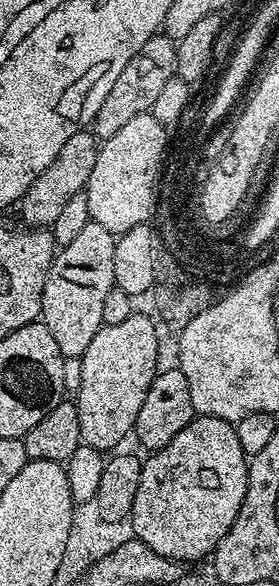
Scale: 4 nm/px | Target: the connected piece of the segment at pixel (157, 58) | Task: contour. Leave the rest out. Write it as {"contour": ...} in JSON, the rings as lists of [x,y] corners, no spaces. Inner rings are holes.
{"contour":[[[156,34],[140,46],[140,50],[120,70],[112,90],[108,90],[108,98],[104,98],[100,110],[96,110],[92,121],[92,131],[99,141],[112,138],[131,118],[150,112],[153,109],[164,82],[168,82],[176,74],[176,54],[178,53],[175,41],[165,34]]]}

